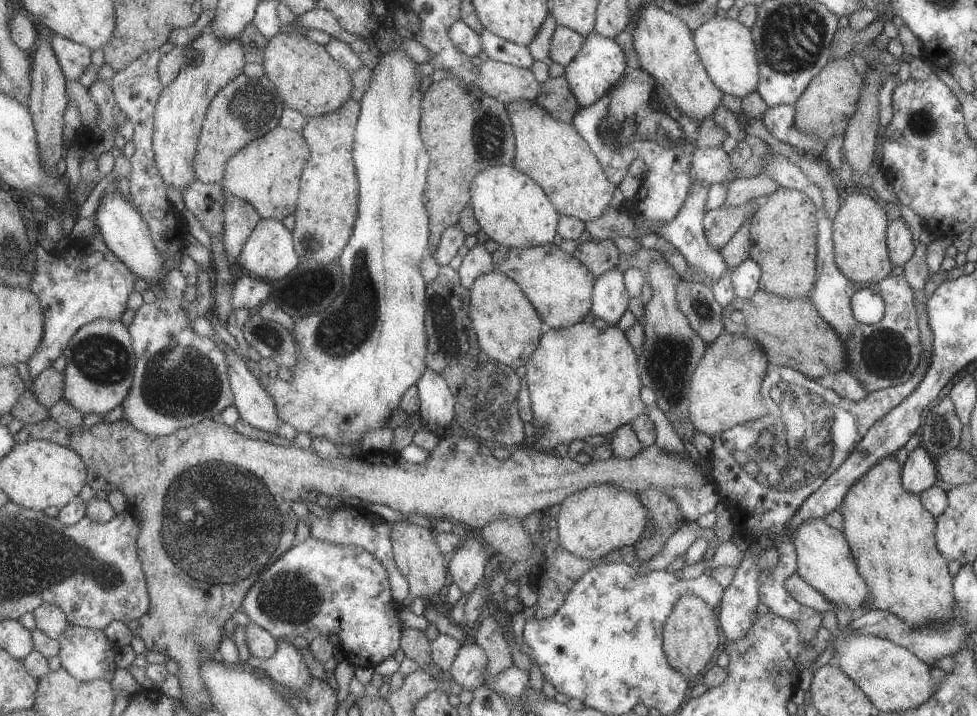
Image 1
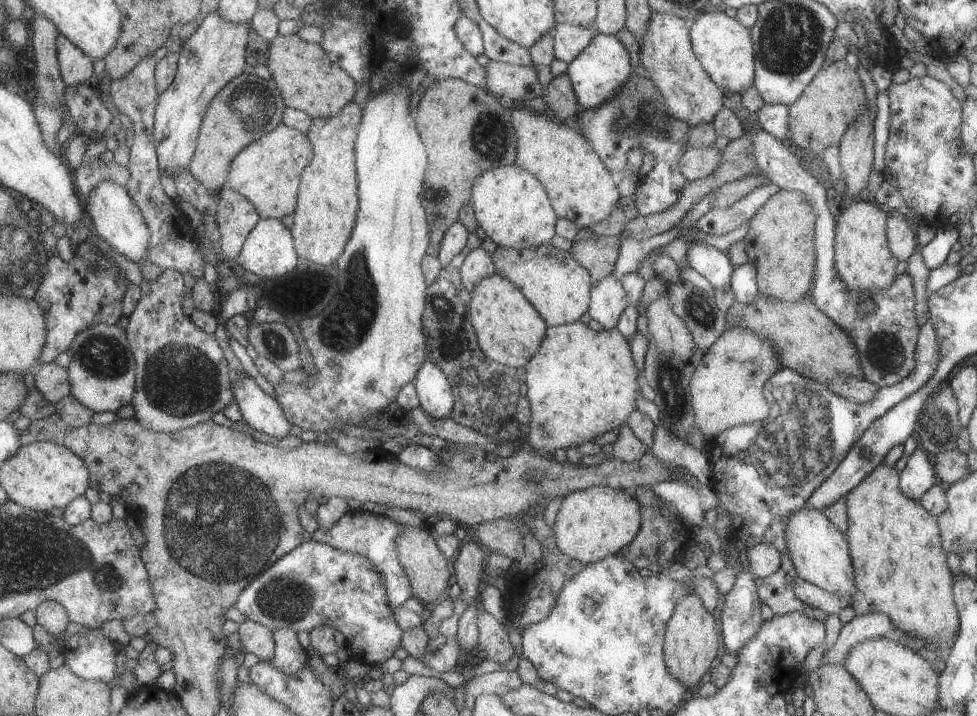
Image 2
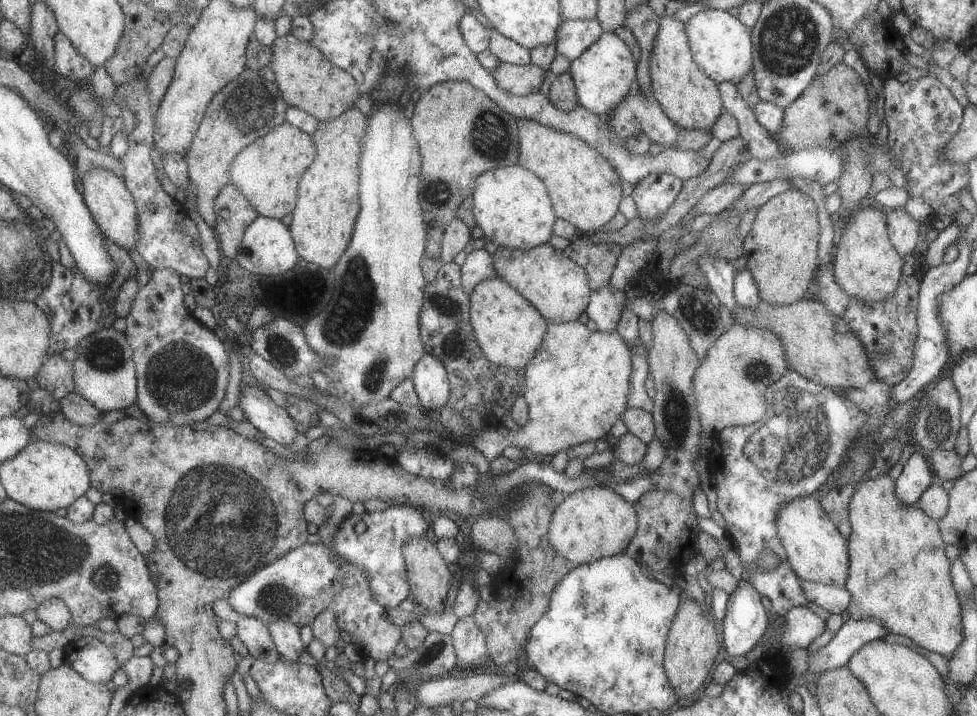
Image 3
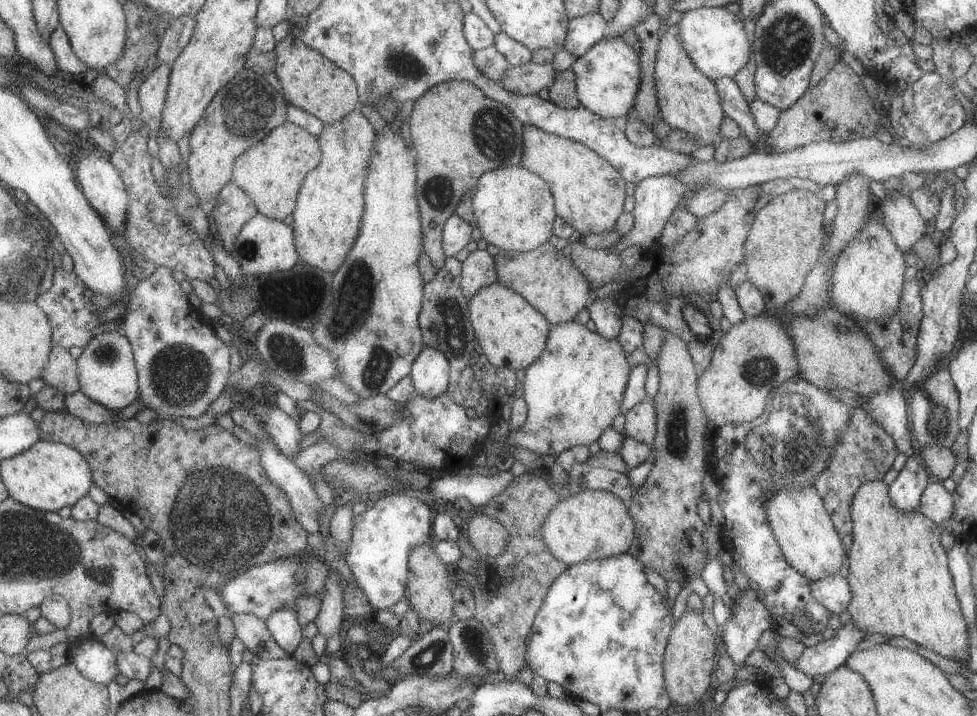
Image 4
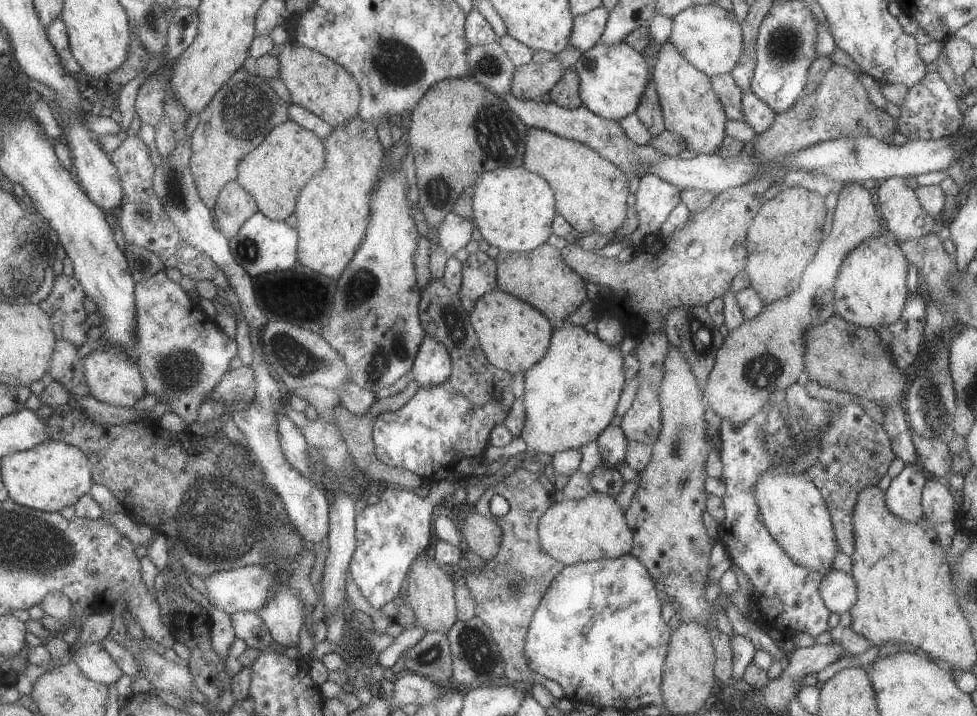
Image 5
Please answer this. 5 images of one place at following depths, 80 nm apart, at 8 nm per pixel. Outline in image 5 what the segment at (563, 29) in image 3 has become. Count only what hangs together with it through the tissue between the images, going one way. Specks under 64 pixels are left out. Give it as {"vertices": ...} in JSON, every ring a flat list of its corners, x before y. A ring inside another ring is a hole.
{"vertices":[[601,4,595,10,573,17,568,46,573,46,581,53,598,44,600,34,605,27,609,10]]}

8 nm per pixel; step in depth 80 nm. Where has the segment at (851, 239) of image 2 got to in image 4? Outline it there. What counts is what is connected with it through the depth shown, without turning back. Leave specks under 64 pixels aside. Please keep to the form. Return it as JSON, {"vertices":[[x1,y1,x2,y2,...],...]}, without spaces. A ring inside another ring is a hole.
{"vertices":[[877,212,869,214,867,222,859,228,857,236,839,252,830,280,832,305,843,316,857,320,875,320,889,316,897,310,906,269,904,253,880,222]]}

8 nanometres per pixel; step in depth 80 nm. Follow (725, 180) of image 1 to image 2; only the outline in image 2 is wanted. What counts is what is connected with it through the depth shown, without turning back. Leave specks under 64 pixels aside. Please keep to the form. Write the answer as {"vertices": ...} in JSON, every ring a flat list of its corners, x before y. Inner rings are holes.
{"vertices":[[689,147,678,160,681,174,687,181,707,178,715,172,722,151,716,147]]}

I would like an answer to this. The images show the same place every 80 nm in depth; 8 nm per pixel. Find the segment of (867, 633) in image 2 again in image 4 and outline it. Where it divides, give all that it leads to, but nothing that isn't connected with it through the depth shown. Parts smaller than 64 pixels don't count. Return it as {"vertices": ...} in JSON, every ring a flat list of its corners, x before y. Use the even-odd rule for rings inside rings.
{"vertices":[[852,623,845,624,835,632,833,638,803,649,793,668,809,678,827,675,835,668,845,665,849,654,854,652,865,636,865,632,855,628]]}

